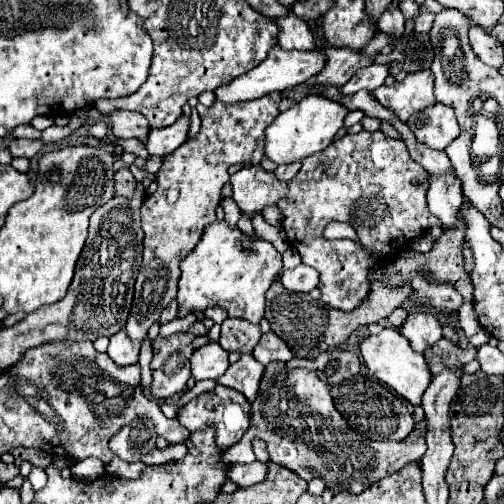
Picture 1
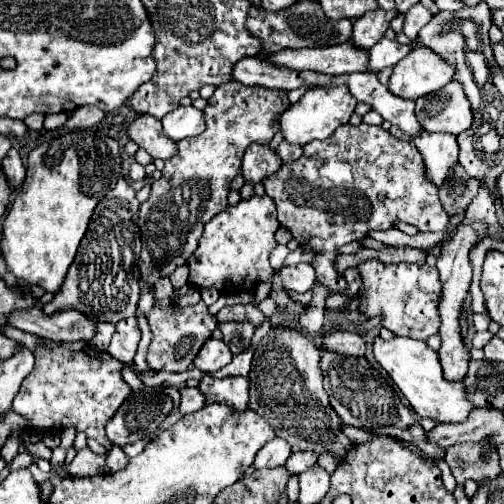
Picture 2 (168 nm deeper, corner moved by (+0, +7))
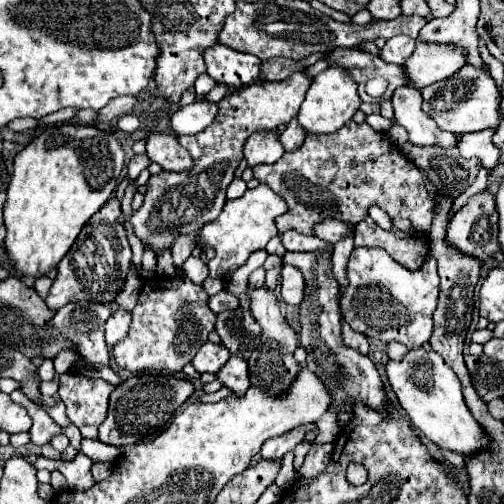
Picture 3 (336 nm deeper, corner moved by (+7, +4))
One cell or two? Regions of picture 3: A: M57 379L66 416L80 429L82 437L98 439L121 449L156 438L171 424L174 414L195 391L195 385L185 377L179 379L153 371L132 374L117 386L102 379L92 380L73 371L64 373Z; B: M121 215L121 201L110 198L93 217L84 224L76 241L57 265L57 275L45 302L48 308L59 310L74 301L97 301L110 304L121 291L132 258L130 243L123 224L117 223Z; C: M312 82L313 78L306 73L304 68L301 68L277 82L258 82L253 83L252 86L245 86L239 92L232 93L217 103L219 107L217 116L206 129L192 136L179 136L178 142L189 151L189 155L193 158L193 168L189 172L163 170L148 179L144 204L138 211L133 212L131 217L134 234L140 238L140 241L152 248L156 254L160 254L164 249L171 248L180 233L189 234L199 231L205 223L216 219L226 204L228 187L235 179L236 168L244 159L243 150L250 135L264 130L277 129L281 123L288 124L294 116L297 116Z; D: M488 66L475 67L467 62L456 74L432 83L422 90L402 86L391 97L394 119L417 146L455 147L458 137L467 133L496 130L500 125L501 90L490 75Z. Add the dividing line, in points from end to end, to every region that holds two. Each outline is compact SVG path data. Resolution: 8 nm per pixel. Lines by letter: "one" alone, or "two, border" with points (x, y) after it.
A: two, border (115, 386), (108, 397), (106, 415), (98, 427), (98, 438)
B: one
C: one
D: two, border (421, 90), (421, 108), (439, 128), (448, 130), (457, 137)

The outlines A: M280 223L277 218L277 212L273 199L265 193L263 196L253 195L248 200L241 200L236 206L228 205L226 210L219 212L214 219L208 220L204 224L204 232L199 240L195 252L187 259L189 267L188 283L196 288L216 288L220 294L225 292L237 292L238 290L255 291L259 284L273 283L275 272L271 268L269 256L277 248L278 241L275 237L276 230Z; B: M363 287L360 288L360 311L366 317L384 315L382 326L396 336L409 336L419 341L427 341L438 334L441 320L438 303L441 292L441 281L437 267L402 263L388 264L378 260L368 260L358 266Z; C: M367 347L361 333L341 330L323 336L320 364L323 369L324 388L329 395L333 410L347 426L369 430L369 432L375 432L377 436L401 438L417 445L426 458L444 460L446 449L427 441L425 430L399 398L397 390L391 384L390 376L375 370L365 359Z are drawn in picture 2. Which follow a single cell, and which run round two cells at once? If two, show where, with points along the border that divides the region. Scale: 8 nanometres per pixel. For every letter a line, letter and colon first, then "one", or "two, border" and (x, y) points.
A: one
B: one
C: two, border (322, 351), (329, 350), (341, 355), (363, 357)

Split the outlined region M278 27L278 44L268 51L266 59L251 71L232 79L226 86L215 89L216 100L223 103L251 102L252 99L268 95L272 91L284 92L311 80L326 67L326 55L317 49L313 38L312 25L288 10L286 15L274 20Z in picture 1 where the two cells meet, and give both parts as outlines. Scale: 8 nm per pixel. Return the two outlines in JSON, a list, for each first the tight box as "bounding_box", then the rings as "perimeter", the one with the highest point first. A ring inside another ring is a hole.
[{"bounding_box":[274,10,317,51],"perimeter":[[[288,10],[286,15],[274,20],[278,27],[278,47],[283,50],[314,51],[317,47],[313,38],[312,25]]]},{"bounding_box":[215,44,326,103],"perimeter":[[[275,44],[268,51],[266,59],[251,71],[232,79],[226,86],[215,89],[216,100],[223,103],[251,102],[252,99],[268,95],[272,91],[284,92],[311,80],[326,67],[326,55],[321,49],[314,51],[283,50]]]}]

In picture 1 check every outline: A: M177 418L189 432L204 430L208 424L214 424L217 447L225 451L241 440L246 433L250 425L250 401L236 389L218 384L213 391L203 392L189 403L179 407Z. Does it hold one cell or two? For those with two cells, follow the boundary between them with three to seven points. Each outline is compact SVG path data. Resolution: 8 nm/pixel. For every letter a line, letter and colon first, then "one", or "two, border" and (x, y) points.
A: one

